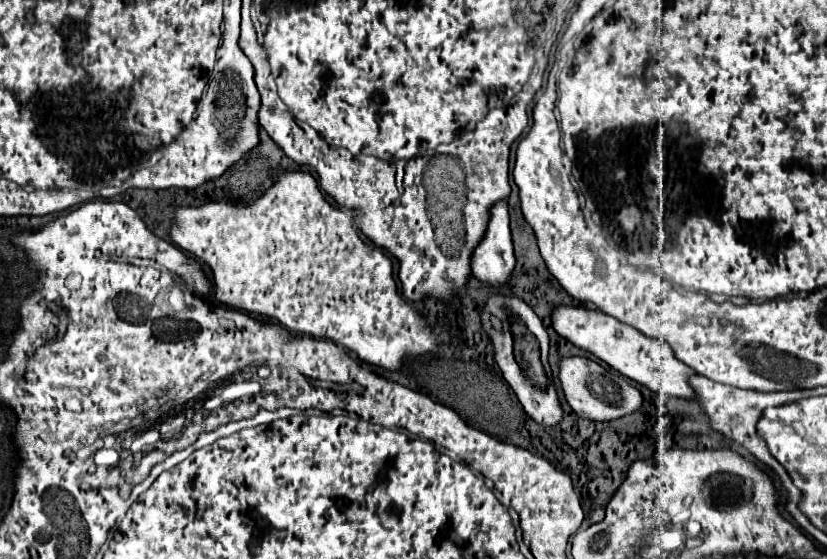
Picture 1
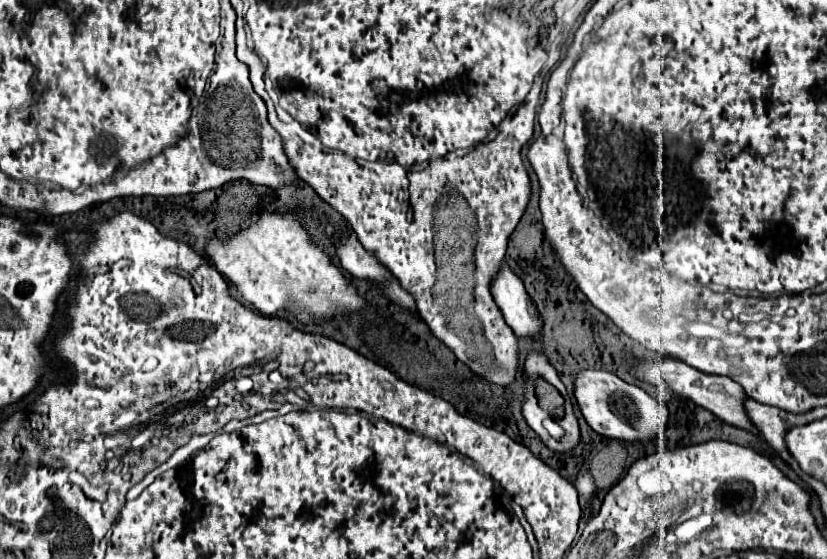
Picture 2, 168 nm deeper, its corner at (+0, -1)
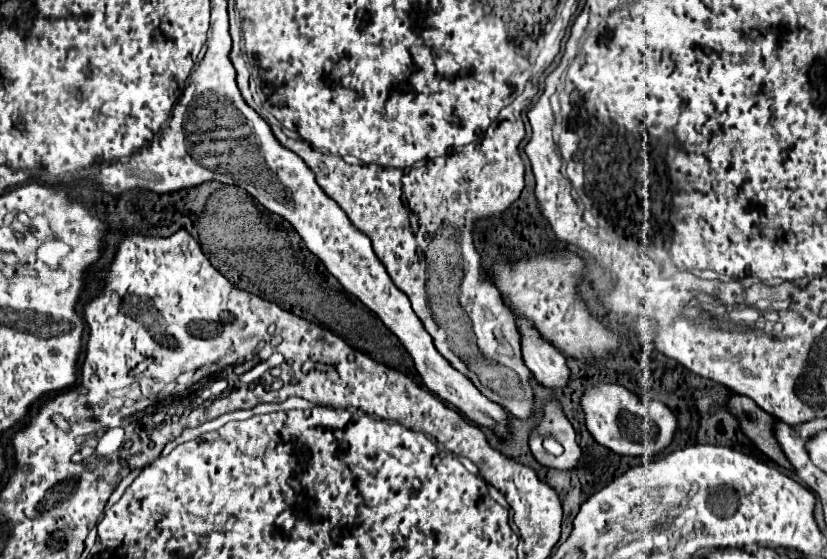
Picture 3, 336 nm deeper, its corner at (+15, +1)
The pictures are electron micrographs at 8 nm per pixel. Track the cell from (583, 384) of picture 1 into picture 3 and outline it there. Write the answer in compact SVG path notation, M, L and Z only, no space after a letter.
M598 384L582 394L586 426L594 440L620 456L656 456L670 446L676 432L676 416L662 402L644 402L618 384Z

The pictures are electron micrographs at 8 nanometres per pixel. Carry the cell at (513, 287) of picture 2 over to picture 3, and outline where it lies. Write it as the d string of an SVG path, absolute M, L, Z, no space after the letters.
M514 310L512 314L522 336L524 362L532 370L534 380L550 390L566 388L570 382L570 368L566 366L566 358L554 346L542 340L528 320L518 316Z

